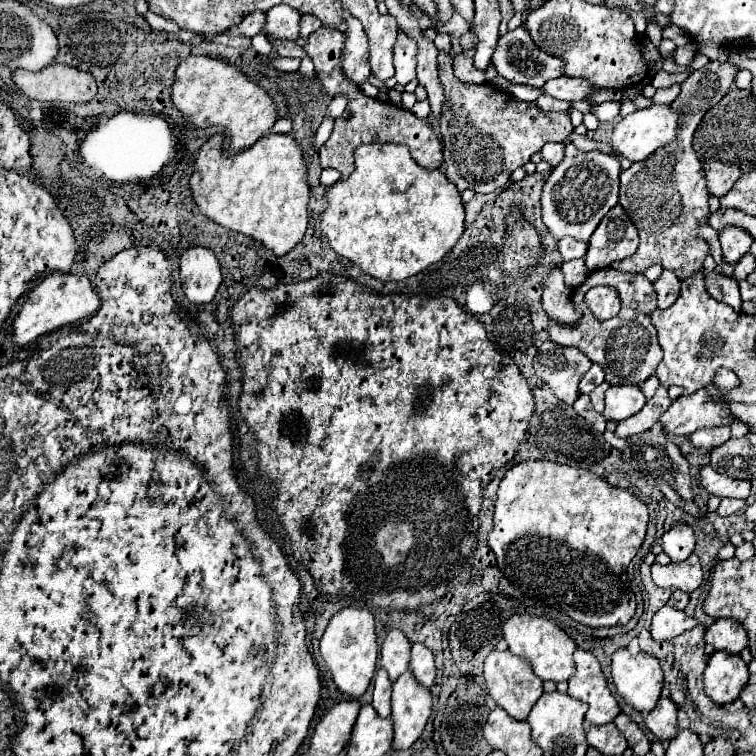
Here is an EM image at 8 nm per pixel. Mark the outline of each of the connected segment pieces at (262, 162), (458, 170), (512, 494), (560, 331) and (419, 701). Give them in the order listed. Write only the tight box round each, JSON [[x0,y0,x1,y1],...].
[[190,133,310,256],[438,52,574,194],[488,460,646,628],[550,268,662,384],[392,670,432,750]]

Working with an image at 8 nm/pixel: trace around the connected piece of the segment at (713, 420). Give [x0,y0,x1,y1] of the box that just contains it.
[660,386,736,436]

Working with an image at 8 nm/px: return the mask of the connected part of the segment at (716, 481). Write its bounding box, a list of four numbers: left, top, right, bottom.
[700,464,750,498]

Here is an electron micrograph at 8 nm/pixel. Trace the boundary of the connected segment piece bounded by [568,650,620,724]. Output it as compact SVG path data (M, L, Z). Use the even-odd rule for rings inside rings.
M576 650L574 666L576 672L568 680L568 694L590 706L586 712L586 720L590 720L592 724L612 722L620 714L620 704L608 690L596 656L584 650Z

